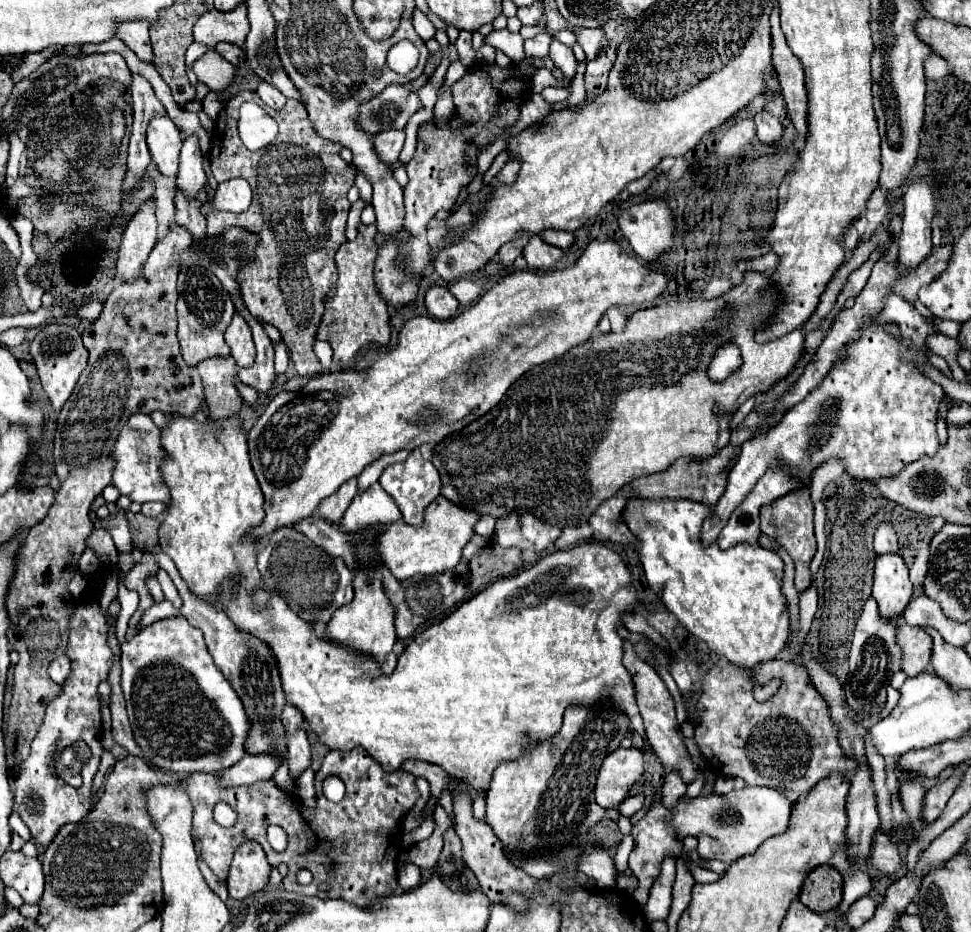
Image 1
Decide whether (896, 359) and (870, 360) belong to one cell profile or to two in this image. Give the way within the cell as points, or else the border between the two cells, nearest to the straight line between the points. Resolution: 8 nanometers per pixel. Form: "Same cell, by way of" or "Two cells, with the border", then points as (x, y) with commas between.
Same cell, by way of (883, 359)

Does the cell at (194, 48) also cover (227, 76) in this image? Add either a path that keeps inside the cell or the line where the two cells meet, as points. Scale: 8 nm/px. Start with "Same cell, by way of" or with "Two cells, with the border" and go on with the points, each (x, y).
Two cells, with the border (191, 71), (192, 64), (194, 64), (194, 62), (196, 62), (196, 60), (198, 60), (200, 56), (206, 54), (206, 52), (208, 52), (210, 48)

